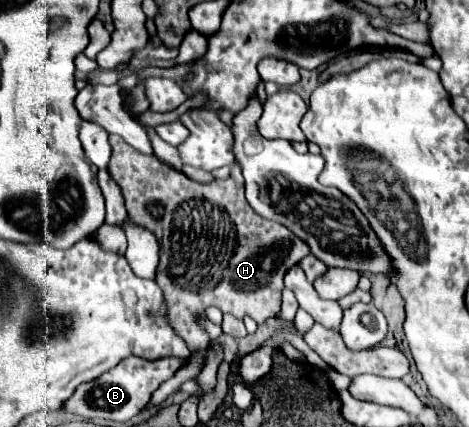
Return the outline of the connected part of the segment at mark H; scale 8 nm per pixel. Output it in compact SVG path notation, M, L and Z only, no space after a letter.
M110 135L112 157L108 163L108 173L120 185L122 195L126 199L128 219L134 225L140 225L156 235L160 243L160 263L156 271L156 283L164 291L164 301L168 303L168 321L172 329L182 335L182 339L192 347L192 353L198 349L206 349L210 337L200 323L200 317L206 315L208 307L218 307L222 313L230 313L238 319L246 315L252 317L258 325L278 313L280 309L280 293L284 289L282 277L290 265L298 263L302 257L310 255L310 247L284 225L268 221L256 211L252 211L250 203L244 197L244 179L240 175L240 167L232 167L232 175L224 181L214 179L214 183L196 183L188 179L184 173L166 167L156 157L146 157L132 147L126 147L118 135Z

